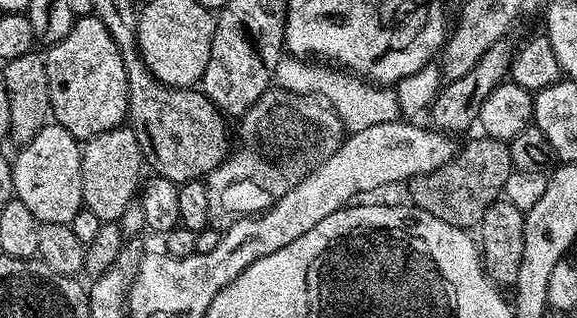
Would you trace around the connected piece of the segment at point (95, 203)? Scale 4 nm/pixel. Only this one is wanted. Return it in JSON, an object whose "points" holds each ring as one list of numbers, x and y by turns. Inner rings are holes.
{"points":[[130,126,114,127,97,137,86,140,81,150,81,189,83,190,83,205,86,211,98,217,100,223,114,223,129,209,129,205,136,202,137,192,141,187,139,174,145,171,141,145,137,145,137,137,131,131]]}

